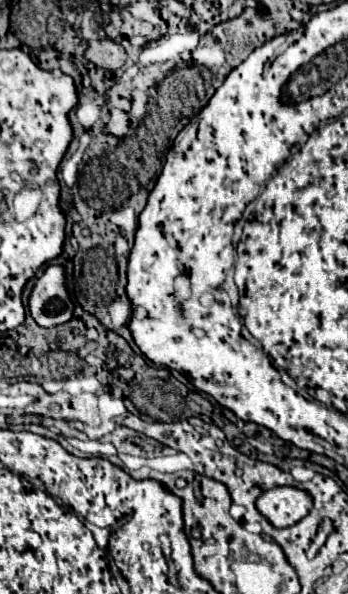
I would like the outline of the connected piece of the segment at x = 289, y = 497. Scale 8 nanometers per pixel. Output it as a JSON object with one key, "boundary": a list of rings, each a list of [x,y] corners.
{"boundary":[[[274,487],[262,493],[256,501],[256,509],[276,527],[292,527],[304,515],[308,515],[312,499],[308,493],[294,487]]]}

